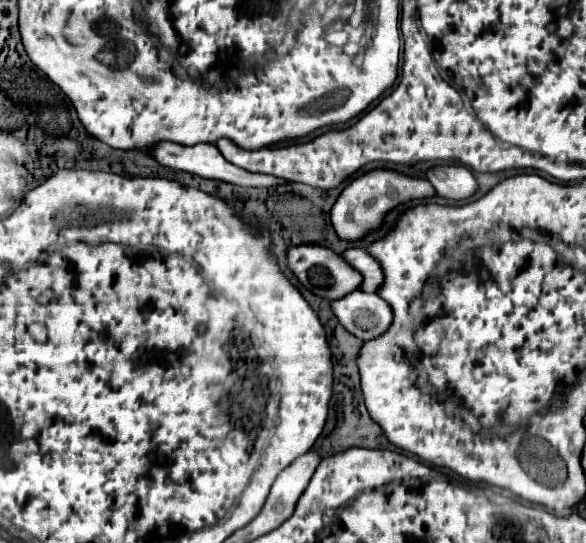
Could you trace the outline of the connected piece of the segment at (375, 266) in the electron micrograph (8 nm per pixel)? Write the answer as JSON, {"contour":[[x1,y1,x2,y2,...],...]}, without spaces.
{"contour":[[353,247,347,249,343,253,345,261,349,261,357,271,361,271,361,275,365,277,365,285,361,285,361,291,367,293,377,293,377,289,383,285,383,269,379,265,379,261,375,261,375,257,371,257,365,249,361,247]]}

